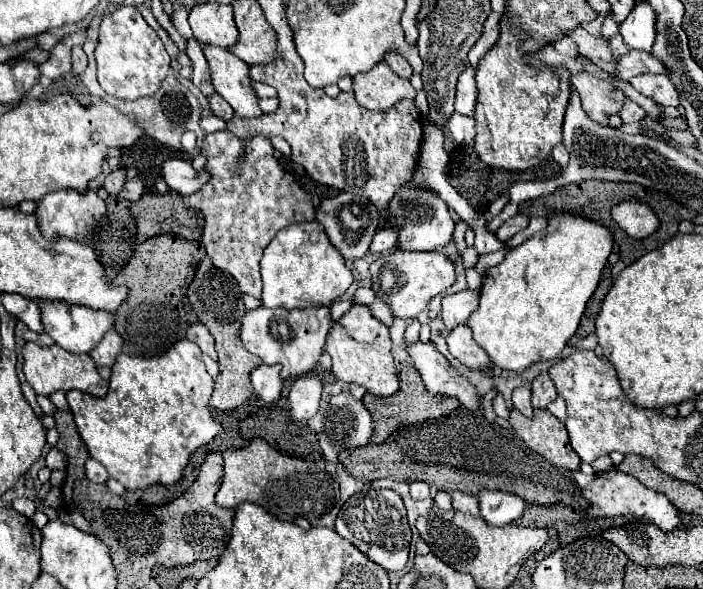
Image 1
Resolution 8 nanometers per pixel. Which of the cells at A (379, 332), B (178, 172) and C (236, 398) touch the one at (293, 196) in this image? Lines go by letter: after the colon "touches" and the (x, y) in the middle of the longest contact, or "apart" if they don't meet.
A: apart
B: touches (202, 185)
C: touches (235, 281)

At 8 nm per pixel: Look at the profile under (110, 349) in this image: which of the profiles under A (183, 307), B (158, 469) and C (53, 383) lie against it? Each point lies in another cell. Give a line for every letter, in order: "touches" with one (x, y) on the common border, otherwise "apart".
A: touches (121, 337)
B: touches (115, 360)
C: touches (93, 359)

